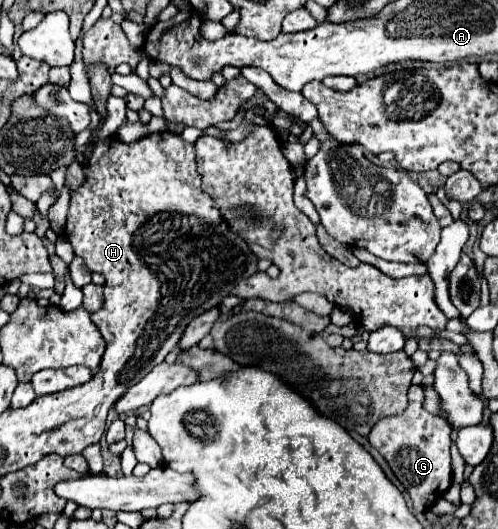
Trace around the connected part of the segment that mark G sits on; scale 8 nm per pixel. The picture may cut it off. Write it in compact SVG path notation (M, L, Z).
M412 385L408 389L408 407L400 415L380 419L368 441L388 461L394 475L406 487L416 511L428 511L452 485L452 459L450 459L450 433L452 427L424 409L424 387Z

